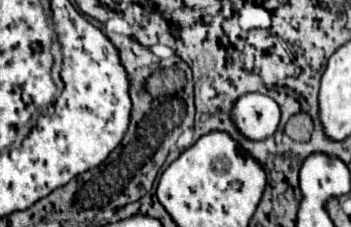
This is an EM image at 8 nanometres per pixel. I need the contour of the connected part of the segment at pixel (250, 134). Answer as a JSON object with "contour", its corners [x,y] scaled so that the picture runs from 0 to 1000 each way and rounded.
{"contour":[[[698,414],[664,449],[664,537],[704,617],[755,617],[795,555],[795,467],[749,414]]]}

